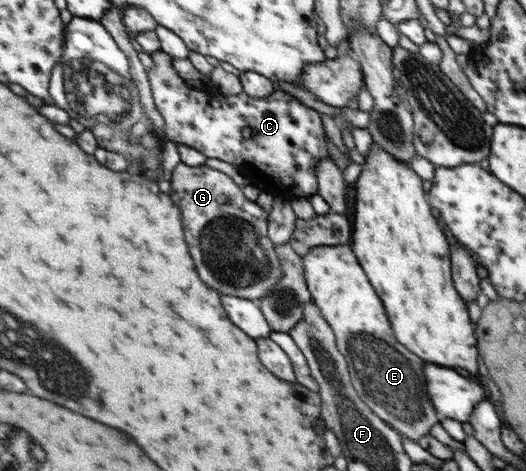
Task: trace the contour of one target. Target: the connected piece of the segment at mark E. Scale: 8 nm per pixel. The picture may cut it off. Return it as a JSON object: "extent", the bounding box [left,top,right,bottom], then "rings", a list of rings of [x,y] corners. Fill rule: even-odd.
{"extent":[302,244,442,442],"rings":[[[350,244],[313,247],[302,259],[312,301],[335,334],[361,400],[399,435],[418,442],[442,419],[427,389],[425,361],[397,343],[379,295],[369,285]]]}

